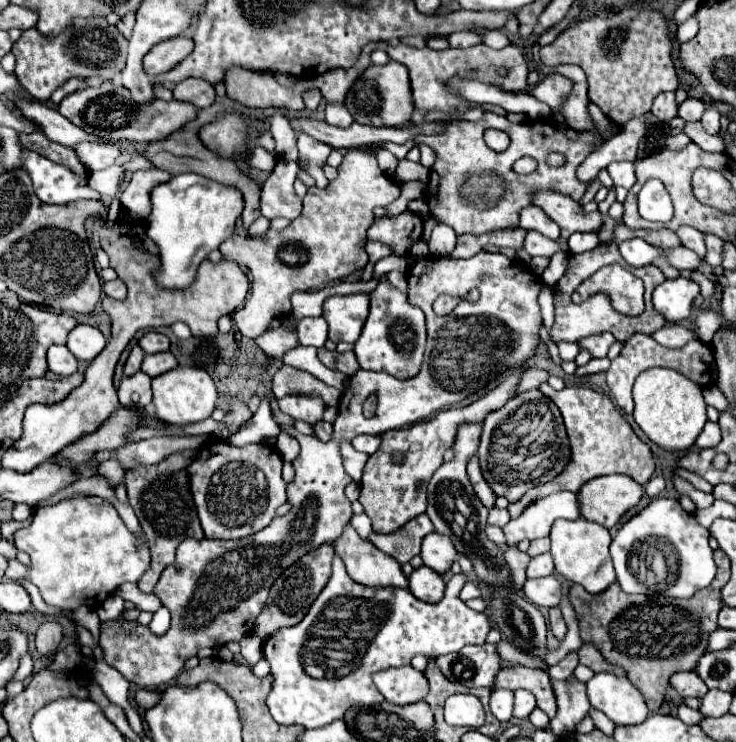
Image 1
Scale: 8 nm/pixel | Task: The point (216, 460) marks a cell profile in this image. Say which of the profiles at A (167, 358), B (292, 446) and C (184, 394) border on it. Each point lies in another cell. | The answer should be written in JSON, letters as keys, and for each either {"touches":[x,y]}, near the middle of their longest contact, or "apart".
{"A":"apart","B":{"touches":[278,453]},"C":"apart"}

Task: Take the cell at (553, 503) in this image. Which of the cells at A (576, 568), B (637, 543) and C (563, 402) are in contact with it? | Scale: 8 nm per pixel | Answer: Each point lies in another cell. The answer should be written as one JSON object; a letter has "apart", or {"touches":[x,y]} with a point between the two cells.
{"A":{"touches":[563,519]},"B":"apart","C":{"touches":[543,497]}}

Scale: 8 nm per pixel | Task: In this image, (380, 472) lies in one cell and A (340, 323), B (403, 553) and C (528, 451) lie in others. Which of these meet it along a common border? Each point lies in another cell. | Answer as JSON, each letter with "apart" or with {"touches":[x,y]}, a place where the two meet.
{"A":"apart","B":{"touches":[399,528]},"C":{"touches":[499,408]}}

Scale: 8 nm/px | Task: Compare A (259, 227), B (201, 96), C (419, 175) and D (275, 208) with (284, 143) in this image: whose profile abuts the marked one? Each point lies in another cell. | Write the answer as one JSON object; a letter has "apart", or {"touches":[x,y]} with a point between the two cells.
{"A":"apart","B":"apart","C":"apart","D":{"touches":[287,161]}}

